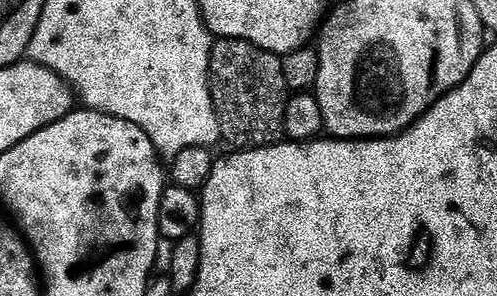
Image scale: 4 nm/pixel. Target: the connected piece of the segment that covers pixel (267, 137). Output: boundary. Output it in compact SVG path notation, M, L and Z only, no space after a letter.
M216 38L212 45L210 86L213 109L220 123L222 142L228 143L235 151L252 151L262 147L272 147L284 138L285 109L289 92L285 85L283 60L244 39Z

